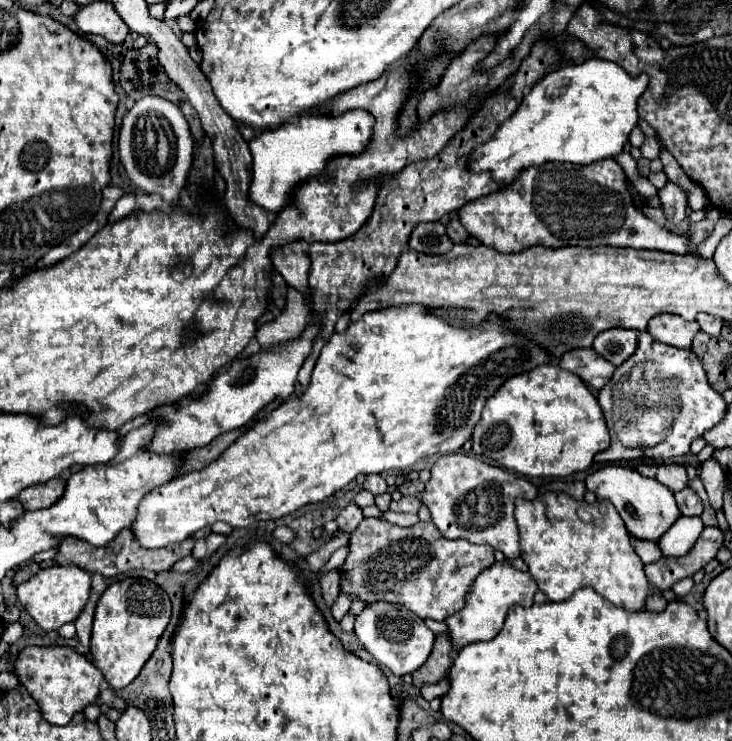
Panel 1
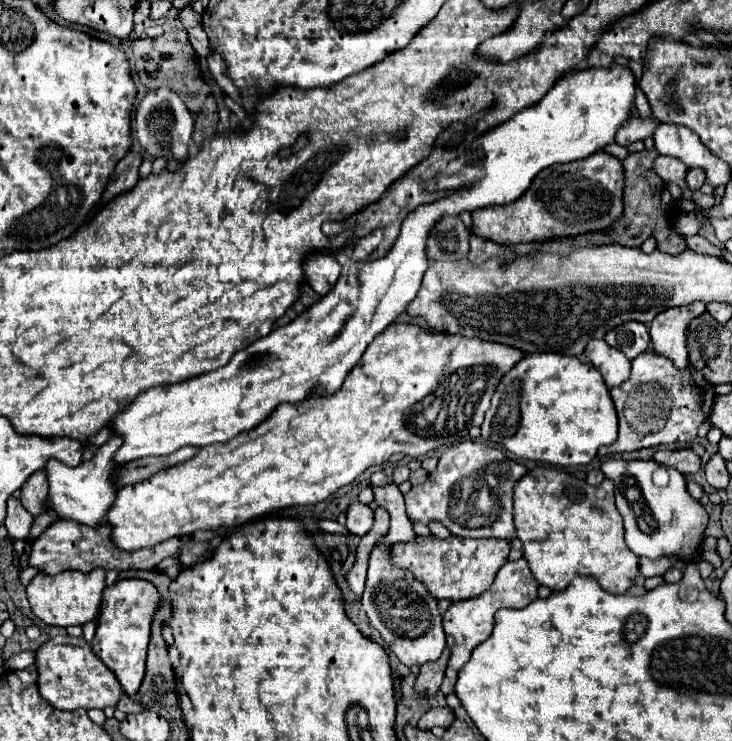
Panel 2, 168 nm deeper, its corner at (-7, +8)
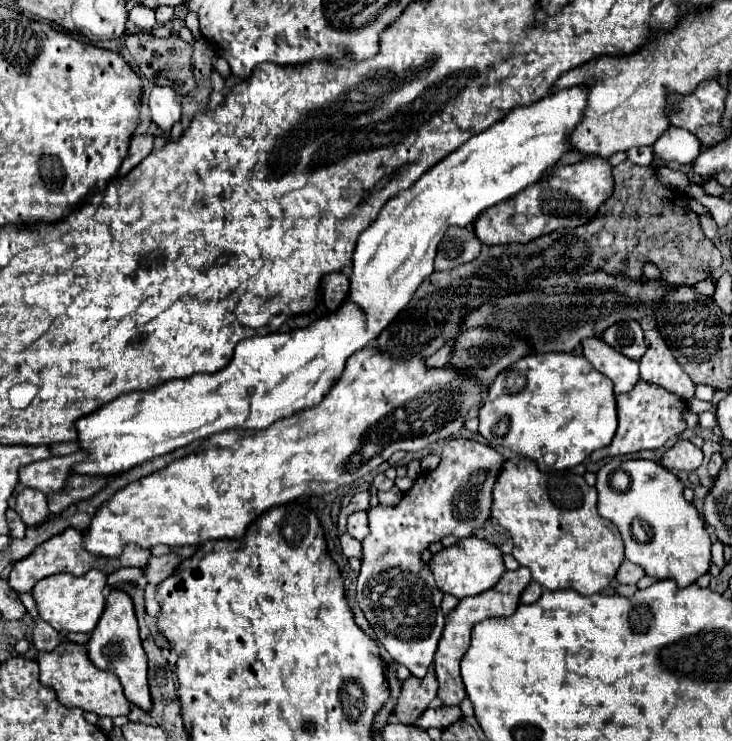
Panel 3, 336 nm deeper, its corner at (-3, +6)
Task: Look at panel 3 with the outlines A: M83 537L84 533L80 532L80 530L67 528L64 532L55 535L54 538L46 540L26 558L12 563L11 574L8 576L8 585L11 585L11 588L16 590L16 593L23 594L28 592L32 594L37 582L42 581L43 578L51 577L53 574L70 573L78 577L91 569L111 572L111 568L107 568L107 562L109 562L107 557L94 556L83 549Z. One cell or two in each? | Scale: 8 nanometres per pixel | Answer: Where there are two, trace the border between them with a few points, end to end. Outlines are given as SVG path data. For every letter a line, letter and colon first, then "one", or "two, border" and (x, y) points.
A: one

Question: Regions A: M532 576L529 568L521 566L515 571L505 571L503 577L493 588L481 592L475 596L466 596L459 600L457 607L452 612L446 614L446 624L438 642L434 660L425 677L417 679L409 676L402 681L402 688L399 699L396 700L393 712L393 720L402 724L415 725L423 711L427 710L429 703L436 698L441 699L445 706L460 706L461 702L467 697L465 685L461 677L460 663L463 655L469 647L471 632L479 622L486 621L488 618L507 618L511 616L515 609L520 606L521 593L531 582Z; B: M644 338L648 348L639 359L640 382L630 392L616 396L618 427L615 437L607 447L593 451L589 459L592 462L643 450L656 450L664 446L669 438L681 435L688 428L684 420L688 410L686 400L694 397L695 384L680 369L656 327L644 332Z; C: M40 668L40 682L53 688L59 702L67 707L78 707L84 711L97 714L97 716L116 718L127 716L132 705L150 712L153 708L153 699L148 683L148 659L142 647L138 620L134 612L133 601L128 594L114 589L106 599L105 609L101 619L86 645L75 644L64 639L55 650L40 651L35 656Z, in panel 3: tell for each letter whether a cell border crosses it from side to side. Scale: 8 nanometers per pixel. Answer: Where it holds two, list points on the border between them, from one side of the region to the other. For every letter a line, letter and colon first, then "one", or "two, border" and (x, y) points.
A: two, border (432, 664), (437, 681), (437, 695)
B: two, border (640, 381), (657, 385), (685, 400)
C: two, border (86, 645), (89, 659), (100, 669), (110, 671), (118, 679), (124, 696), (132, 704)

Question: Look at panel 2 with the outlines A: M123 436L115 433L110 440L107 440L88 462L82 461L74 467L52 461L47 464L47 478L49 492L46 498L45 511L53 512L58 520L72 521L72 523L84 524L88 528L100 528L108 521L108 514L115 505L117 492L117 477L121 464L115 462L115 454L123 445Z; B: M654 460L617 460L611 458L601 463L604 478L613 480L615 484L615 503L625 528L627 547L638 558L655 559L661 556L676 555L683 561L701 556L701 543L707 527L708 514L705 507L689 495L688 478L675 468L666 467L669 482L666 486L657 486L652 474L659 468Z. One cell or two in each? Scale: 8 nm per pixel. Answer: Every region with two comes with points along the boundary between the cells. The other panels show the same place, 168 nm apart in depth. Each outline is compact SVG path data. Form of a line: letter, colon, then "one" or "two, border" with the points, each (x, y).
A: one
B: one

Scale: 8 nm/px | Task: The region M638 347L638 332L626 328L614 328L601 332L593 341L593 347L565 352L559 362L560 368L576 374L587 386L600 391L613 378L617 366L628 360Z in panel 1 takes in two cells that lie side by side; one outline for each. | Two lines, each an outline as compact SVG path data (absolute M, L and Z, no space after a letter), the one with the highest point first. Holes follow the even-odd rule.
M614 328L601 332L593 341L593 347L600 356L614 366L628 360L638 347L638 332L626 328Z
M594 347L565 352L559 362L560 368L576 374L587 386L600 391L613 378L617 366L600 356Z

